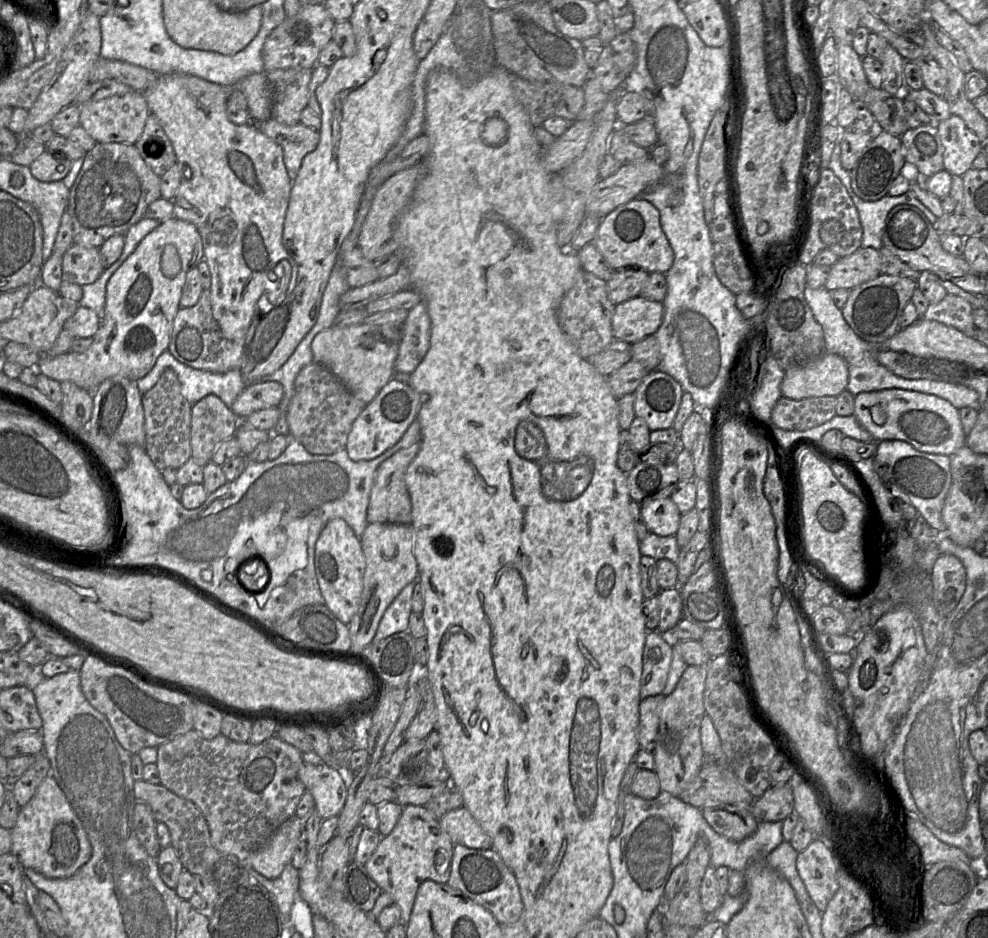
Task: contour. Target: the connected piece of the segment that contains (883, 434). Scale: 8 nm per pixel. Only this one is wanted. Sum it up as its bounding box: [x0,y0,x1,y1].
[853,388,967,456]

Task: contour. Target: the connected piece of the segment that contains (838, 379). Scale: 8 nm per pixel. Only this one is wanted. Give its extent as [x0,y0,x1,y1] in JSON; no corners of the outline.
[780,352,848,400]

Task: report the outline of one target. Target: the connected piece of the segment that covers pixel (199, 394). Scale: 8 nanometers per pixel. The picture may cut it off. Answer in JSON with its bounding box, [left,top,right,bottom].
[136,350,246,409]

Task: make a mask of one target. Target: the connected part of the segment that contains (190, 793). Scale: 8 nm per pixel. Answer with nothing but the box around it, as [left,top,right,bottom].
[155,729,306,862]

